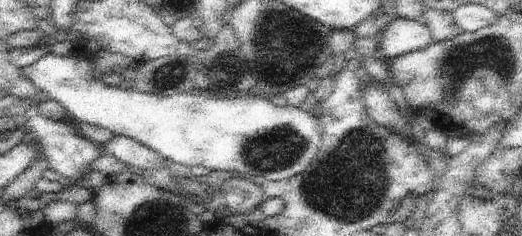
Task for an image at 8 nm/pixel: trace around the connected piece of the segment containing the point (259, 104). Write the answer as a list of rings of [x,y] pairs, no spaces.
[[[49,52],[34,64],[24,67],[23,71],[28,79],[50,99],[57,100],[76,120],[107,128],[115,135],[126,135],[155,150],[164,159],[189,168],[202,165],[239,176],[260,175],[269,181],[279,181],[304,172],[314,160],[323,139],[323,128],[316,112],[309,113],[301,107],[290,105],[274,105],[256,90],[242,94],[234,100],[216,100],[199,91],[165,97],[134,88],[113,87],[93,75],[92,61],[75,54],[65,57]]]

